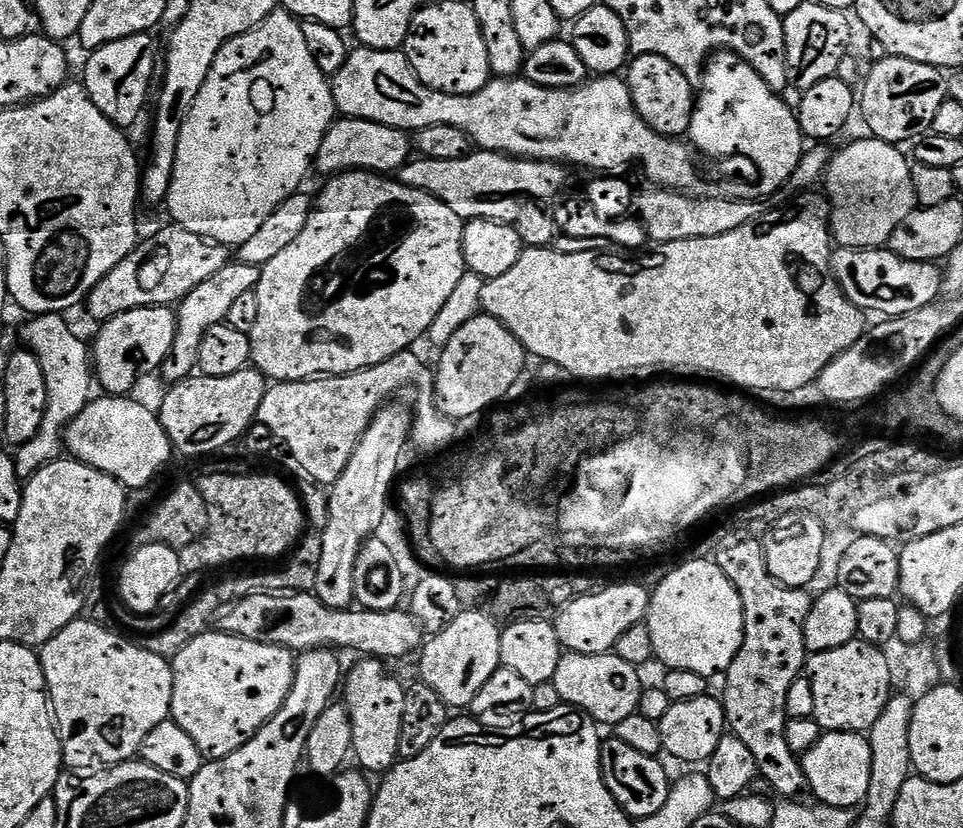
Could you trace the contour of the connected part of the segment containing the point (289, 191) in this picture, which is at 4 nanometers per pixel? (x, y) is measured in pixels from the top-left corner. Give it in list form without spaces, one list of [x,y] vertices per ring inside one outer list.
[[[277,10],[271,12],[266,19],[258,22],[246,34],[226,42],[222,50],[214,58],[210,66],[210,74],[206,74],[206,83],[202,90],[198,90],[198,98],[194,98],[194,106],[190,114],[186,114],[186,122],[182,122],[182,134],[178,138],[178,154],[174,162],[174,174],[170,182],[170,190],[166,201],[166,209],[173,216],[179,227],[190,230],[199,236],[205,236],[207,240],[214,240],[218,244],[239,246],[246,242],[246,238],[254,238],[254,234],[262,227],[262,222],[286,202],[286,198],[297,195],[301,191],[300,183],[311,173],[318,150],[322,146],[322,138],[328,132],[328,128],[337,119],[336,103],[332,97],[332,85],[329,77],[318,68],[306,46],[305,35],[302,34],[302,23],[290,12]]]

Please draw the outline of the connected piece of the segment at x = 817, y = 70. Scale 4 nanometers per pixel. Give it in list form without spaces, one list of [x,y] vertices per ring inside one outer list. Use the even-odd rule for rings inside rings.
[[[805,2],[802,6],[798,6],[798,10],[783,17],[784,37],[786,38],[786,70],[790,86],[798,86],[798,90],[805,92],[810,86],[818,86],[818,82],[836,75],[839,59],[850,52],[848,43],[852,40],[852,28],[848,25],[848,18],[845,13],[822,6],[819,2]]]

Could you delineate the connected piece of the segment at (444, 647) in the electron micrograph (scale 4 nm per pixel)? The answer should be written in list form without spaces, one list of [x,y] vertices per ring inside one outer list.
[[[467,610],[461,611],[458,618],[451,620],[444,629],[429,639],[432,640],[429,644],[427,641],[423,645],[422,651],[419,653],[419,656],[421,655],[419,679],[428,684],[430,690],[434,690],[434,694],[441,696],[448,704],[449,709],[467,709],[474,702],[474,694],[478,694],[478,690],[482,690],[482,686],[486,686],[486,678],[490,678],[490,674],[494,674],[502,667],[500,662],[500,634],[501,629],[496,621],[490,619],[486,614]]]

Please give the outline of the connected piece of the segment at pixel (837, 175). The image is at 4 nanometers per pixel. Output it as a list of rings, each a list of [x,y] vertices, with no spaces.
[[[867,138],[868,140],[856,140],[853,144],[848,144],[840,153],[833,155],[828,161],[828,170],[826,173],[826,185],[828,184],[828,192],[826,191],[826,199],[830,205],[830,231],[837,245],[845,248],[878,248],[887,245],[890,234],[894,234],[898,222],[902,222],[902,218],[906,218],[906,214],[910,214],[916,204],[916,195],[912,186],[912,169],[910,160],[907,155],[904,156],[899,147],[895,144],[887,144],[885,140],[877,140],[875,138]]]

